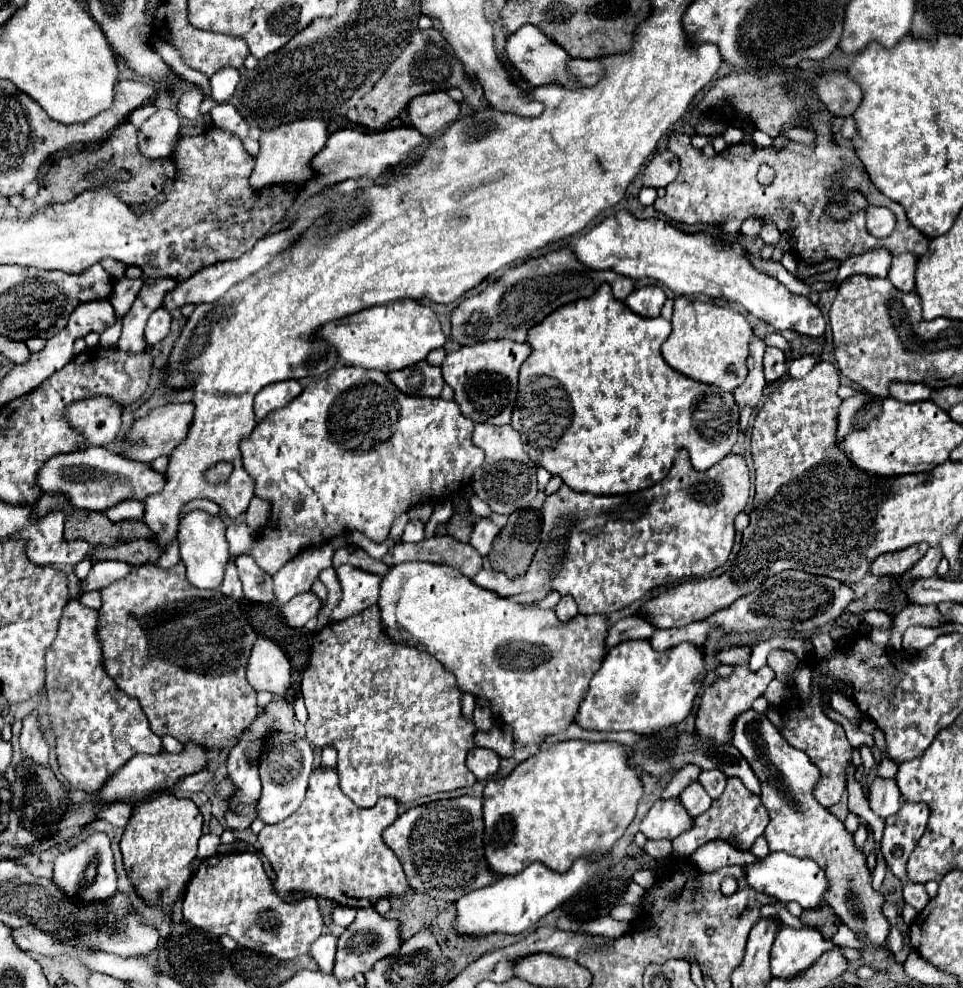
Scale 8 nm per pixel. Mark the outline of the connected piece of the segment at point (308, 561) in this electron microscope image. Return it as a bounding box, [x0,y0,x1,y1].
[273,545,334,605]

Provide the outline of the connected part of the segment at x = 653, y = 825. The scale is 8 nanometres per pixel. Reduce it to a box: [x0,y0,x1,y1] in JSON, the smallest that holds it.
[641,799,693,841]

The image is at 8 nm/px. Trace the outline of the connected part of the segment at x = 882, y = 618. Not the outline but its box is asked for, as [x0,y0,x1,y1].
[863,609,891,627]

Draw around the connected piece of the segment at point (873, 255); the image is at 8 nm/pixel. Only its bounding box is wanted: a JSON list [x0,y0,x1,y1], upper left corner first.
[833,249,893,287]

